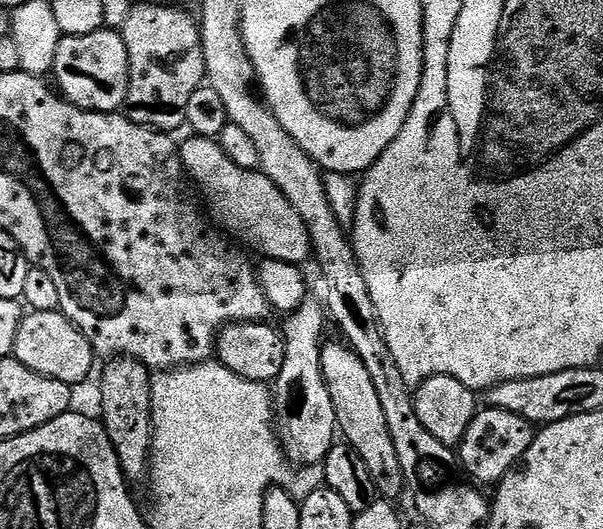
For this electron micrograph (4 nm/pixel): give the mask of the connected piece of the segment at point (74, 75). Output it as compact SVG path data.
M104 29L84 35L63 35L60 45L55 50L53 78L59 82L58 90L62 98L83 111L118 112L126 104L129 93L129 53L125 49L122 34L115 29Z

